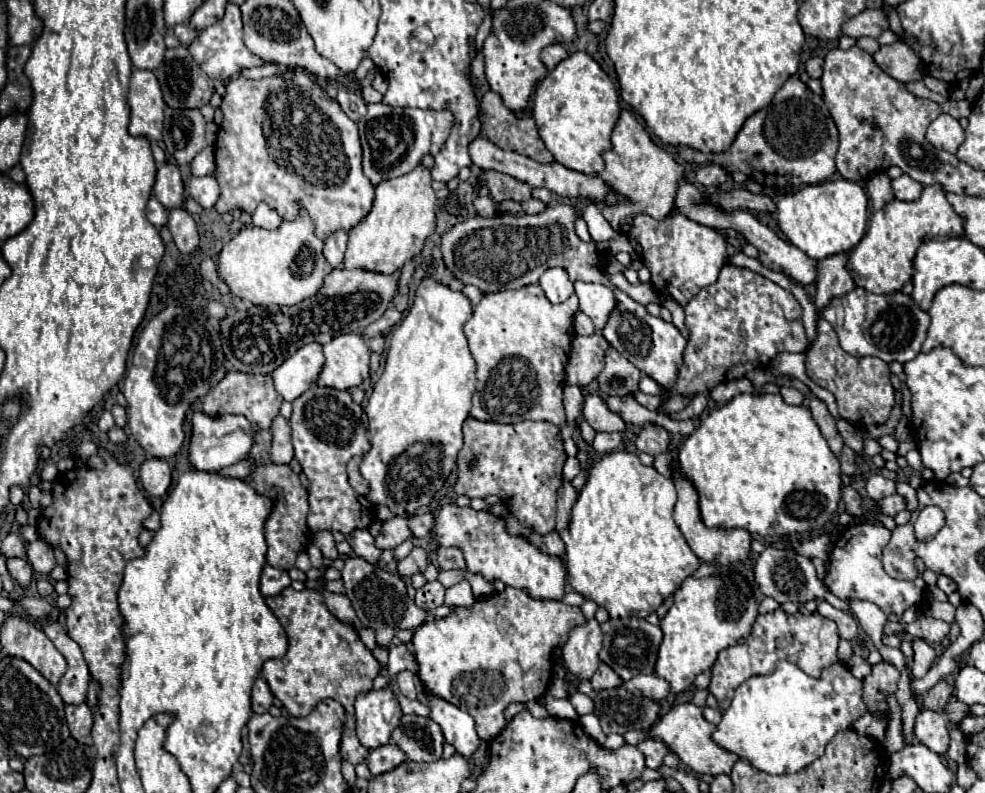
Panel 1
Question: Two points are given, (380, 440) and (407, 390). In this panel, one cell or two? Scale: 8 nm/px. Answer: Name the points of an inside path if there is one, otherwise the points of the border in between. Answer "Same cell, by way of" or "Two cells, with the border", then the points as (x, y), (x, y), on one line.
Same cell, by way of (386, 432), (388, 399)

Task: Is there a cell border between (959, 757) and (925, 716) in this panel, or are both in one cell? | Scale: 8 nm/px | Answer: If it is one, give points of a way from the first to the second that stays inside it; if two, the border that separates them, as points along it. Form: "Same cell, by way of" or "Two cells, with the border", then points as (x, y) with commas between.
Two cells, with the border (946, 756), (946, 752), (949, 750), (950, 745), (948, 724)

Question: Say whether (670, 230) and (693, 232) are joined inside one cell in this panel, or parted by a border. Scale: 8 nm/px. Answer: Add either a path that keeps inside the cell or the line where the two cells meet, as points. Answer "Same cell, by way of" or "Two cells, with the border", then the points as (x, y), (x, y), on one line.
Same cell, by way of (684, 224)

